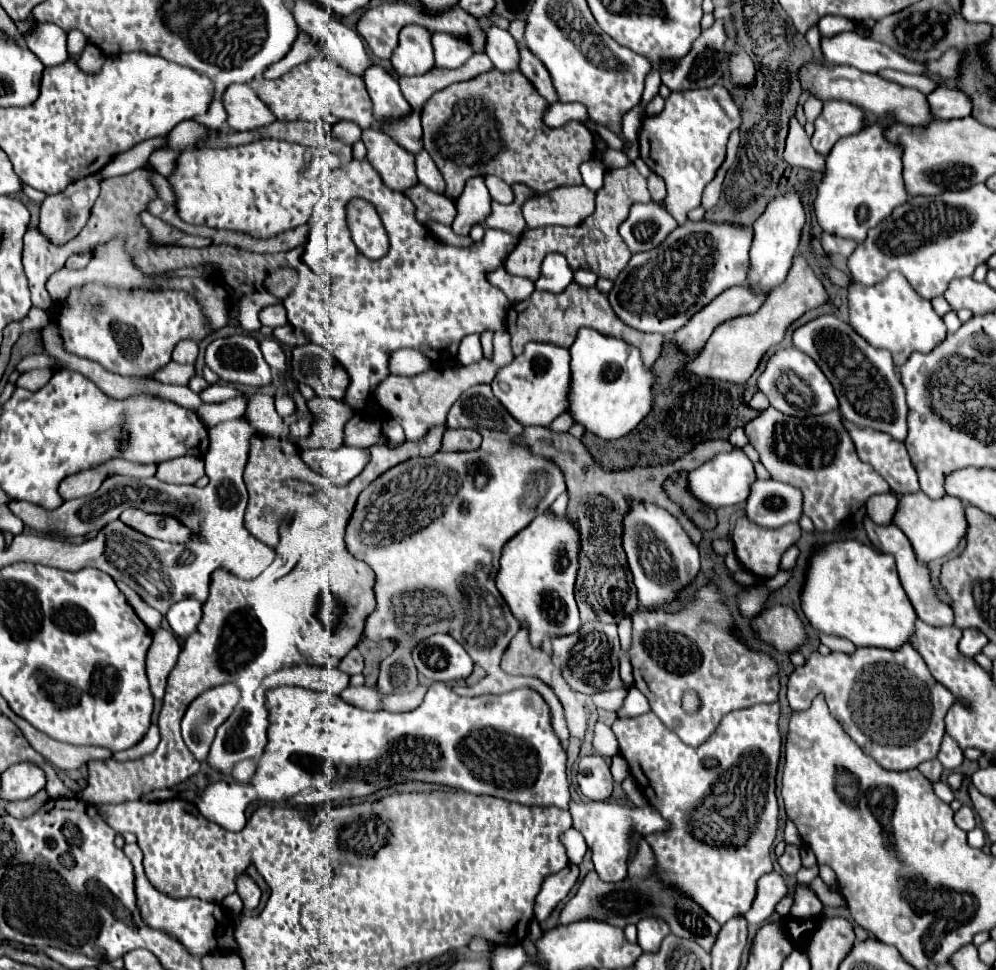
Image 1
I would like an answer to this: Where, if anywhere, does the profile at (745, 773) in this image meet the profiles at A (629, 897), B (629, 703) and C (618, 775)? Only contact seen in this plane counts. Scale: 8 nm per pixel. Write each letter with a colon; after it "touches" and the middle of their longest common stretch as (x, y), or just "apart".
A: touches (676, 890)
B: touches (634, 716)
C: touches (626, 761)

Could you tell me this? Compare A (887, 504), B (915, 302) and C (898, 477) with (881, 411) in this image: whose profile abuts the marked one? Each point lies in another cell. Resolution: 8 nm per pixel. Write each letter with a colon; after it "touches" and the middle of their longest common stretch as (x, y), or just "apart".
A: apart
B: touches (873, 345)
C: touches (872, 429)

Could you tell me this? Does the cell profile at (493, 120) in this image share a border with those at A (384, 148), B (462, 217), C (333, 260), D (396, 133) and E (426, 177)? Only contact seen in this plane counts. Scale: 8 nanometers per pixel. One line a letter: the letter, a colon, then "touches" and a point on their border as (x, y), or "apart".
A: touches (411, 187)
B: touches (461, 193)
C: touches (415, 209)
D: touches (421, 130)
E: touches (438, 171)

